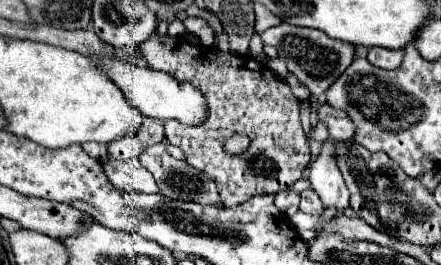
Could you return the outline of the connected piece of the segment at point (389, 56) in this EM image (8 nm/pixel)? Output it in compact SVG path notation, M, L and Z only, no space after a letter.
M372 47L366 59L374 67L380 67L380 69L398 69L402 63L402 57L404 57L404 51L400 49L392 51L392 49L382 49L382 47Z

